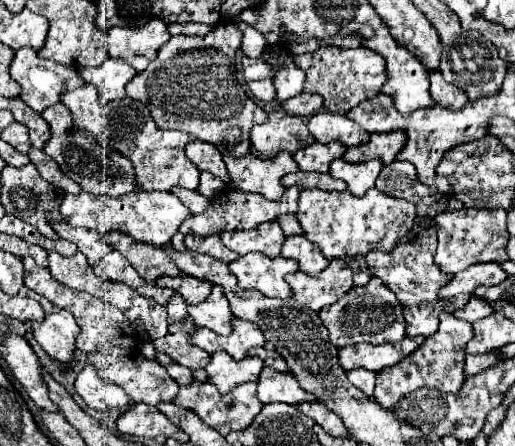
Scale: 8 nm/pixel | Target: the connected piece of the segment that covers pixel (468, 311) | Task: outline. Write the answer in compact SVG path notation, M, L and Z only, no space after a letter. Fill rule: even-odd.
M472 296L462 310L456 310L456 312L454 312L456 318L468 320L468 322L482 320L482 318L486 318L486 316L490 316L490 314L492 314L490 304L486 304L486 300L478 300L476 296Z

